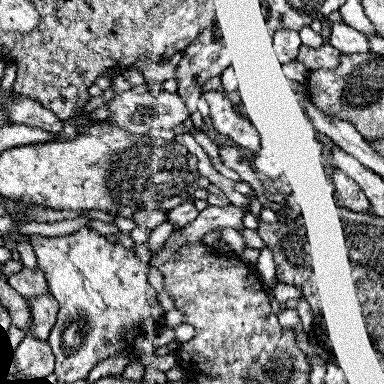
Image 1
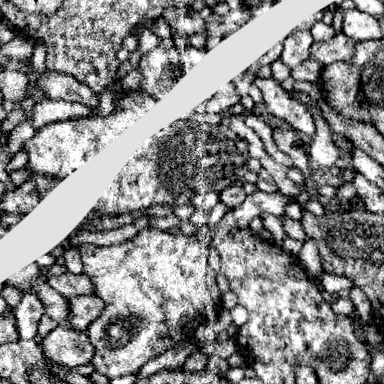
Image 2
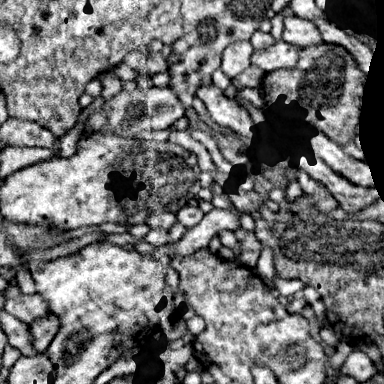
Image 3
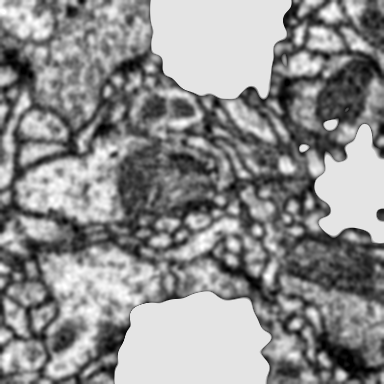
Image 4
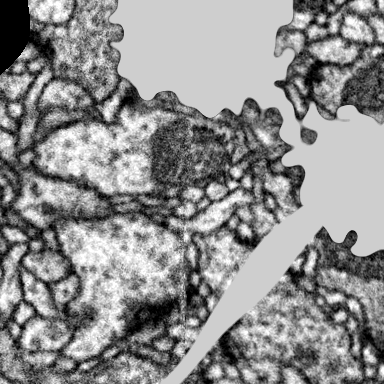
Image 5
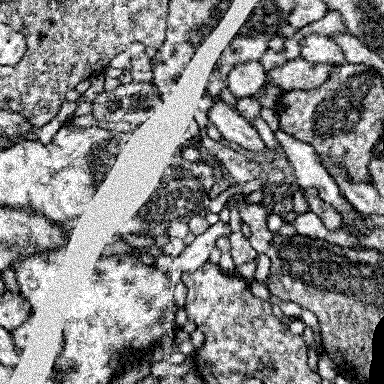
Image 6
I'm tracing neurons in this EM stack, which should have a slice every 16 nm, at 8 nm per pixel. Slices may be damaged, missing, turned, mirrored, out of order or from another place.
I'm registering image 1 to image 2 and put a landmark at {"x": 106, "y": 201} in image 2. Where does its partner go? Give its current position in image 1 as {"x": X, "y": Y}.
{"x": 49, "y": 196}

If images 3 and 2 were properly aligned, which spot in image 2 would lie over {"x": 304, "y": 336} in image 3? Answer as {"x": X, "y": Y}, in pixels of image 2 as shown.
{"x": 347, "y": 336}

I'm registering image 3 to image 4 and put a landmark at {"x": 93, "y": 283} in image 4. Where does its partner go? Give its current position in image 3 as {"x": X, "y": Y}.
{"x": 93, "y": 288}

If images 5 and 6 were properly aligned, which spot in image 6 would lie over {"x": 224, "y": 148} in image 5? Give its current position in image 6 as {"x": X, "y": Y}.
{"x": 203, "y": 185}

